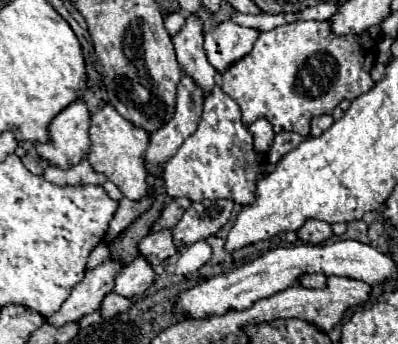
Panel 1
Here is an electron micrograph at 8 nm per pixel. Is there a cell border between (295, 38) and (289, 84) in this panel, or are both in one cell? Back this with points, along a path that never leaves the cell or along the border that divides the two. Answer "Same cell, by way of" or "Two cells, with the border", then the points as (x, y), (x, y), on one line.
Same cell, by way of (286, 61)

